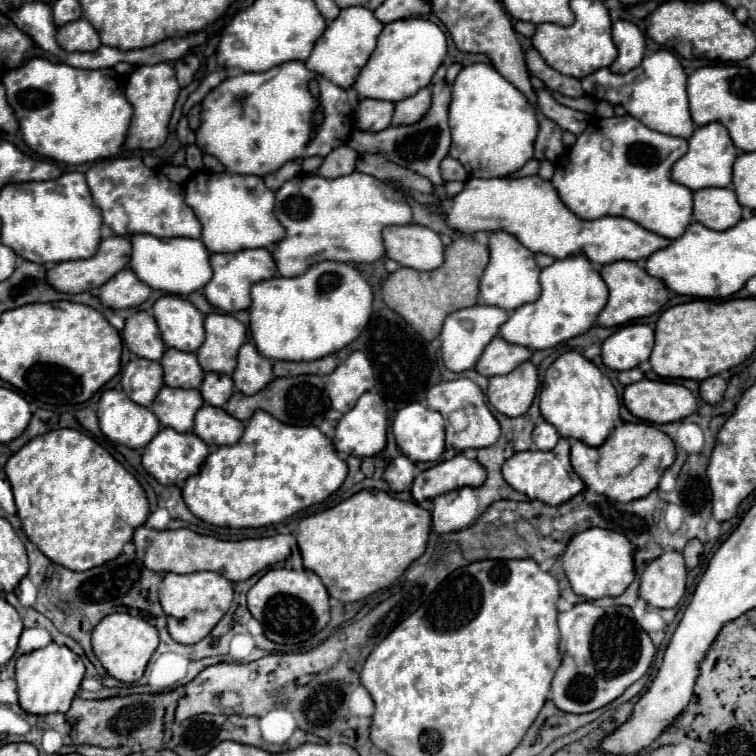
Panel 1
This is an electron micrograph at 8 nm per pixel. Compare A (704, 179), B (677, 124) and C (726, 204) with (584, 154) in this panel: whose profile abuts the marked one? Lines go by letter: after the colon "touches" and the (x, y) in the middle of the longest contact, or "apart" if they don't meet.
A: touches (674, 163)
B: touches (654, 129)
C: touches (692, 206)

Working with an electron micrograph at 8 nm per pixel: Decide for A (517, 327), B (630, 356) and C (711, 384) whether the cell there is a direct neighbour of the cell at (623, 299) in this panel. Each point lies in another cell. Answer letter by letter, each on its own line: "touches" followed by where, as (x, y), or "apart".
A: touches (607, 293)
B: touches (625, 324)
C: apart

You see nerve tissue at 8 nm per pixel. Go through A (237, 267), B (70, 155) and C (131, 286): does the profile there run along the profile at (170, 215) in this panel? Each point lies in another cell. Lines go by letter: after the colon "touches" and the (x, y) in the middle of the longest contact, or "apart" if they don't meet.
A: apart
B: touches (108, 157)
C: apart

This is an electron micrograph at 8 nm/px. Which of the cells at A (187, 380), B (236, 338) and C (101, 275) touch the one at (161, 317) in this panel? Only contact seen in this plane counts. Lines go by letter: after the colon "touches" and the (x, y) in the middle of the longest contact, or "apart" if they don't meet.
A: touches (180, 349)
B: touches (204, 334)
C: apart

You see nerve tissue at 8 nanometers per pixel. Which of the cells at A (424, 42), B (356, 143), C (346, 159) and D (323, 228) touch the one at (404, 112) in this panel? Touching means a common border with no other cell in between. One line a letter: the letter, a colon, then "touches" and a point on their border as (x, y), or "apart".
A: touches (412, 95)
B: touches (421, 116)
C: apart
D: apart

